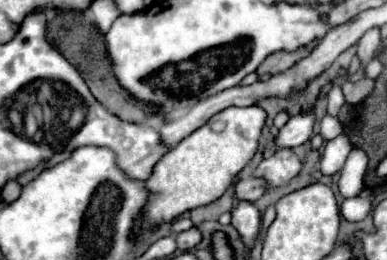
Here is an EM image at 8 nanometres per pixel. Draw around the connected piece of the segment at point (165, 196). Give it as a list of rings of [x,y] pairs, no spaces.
[[[228,107],[216,113],[208,123],[196,129],[192,135],[182,139],[172,147],[154,167],[152,177],[146,181],[146,187],[152,191],[148,205],[144,209],[144,221],[148,229],[180,217],[182,213],[210,205],[228,189],[232,179],[244,169],[258,149],[260,131],[264,127],[266,113],[264,109],[252,107]]]

